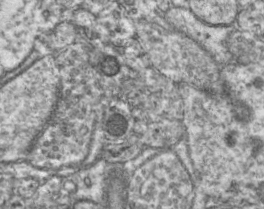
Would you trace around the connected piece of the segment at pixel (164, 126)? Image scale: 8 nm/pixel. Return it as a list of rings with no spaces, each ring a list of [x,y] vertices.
[[[160,119],[150,121],[146,132],[140,135],[144,147],[171,149],[184,137],[184,126],[180,120]]]

